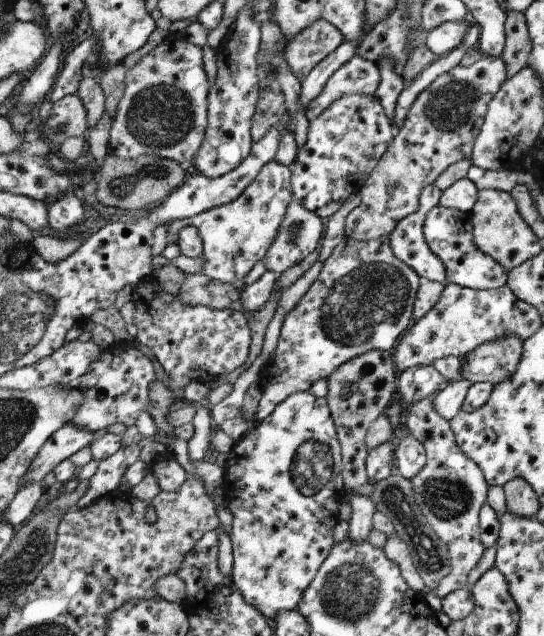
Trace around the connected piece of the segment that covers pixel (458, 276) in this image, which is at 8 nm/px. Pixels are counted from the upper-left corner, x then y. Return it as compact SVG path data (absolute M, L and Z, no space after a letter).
M436 205L424 216L423 235L430 252L442 262L446 274L446 283L471 289L492 290L504 286L507 271L494 262L487 254L480 252L472 240L469 215L459 210Z

